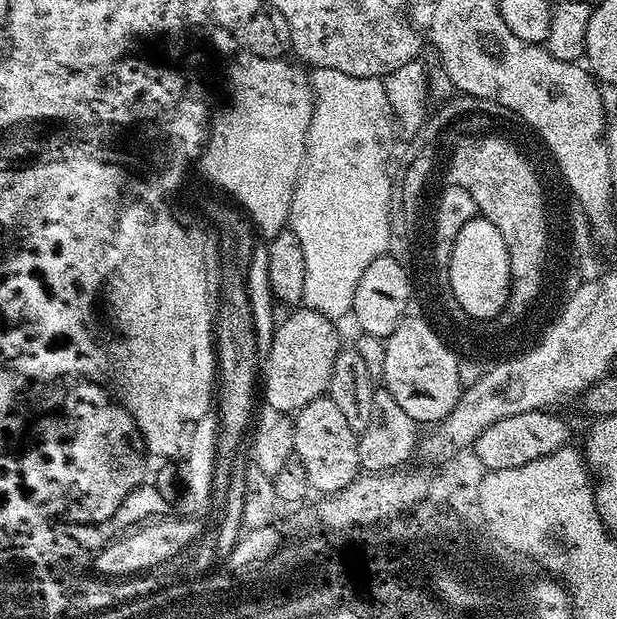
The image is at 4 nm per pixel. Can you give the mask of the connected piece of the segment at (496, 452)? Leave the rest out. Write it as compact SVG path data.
M550 409L529 411L516 417L504 417L489 425L473 445L475 460L483 468L496 471L516 469L516 465L528 465L528 461L536 461L536 457L548 457L548 453L556 453L556 449L567 446L571 439L569 425L554 414L558 413Z

